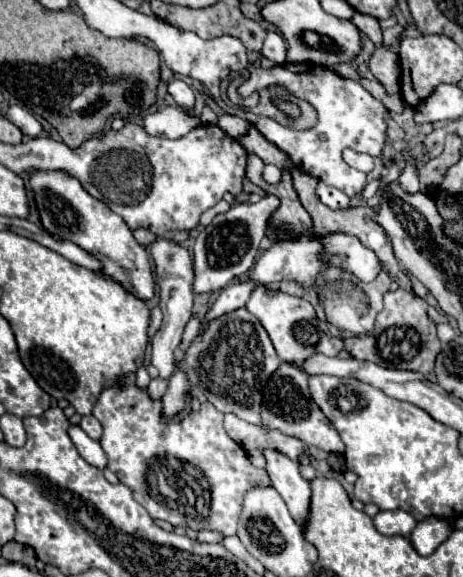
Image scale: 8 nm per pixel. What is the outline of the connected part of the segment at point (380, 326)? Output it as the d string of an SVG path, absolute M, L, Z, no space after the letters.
M388 291L384 295L384 309L376 317L374 335L344 339L344 349L354 359L378 363L388 369L410 369L420 371L428 381L436 381L434 361L440 353L440 339L436 337L436 325L426 315L426 301L404 291Z

